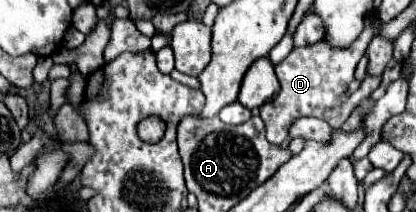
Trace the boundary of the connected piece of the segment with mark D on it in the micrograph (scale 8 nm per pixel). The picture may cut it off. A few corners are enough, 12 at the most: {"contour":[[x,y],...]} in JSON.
{"contour":[[374,38],[294,48],[276,64],[280,92],[260,108],[268,142],[294,120],[338,130],[381,83],[366,76],[347,100],[354,68]]}

